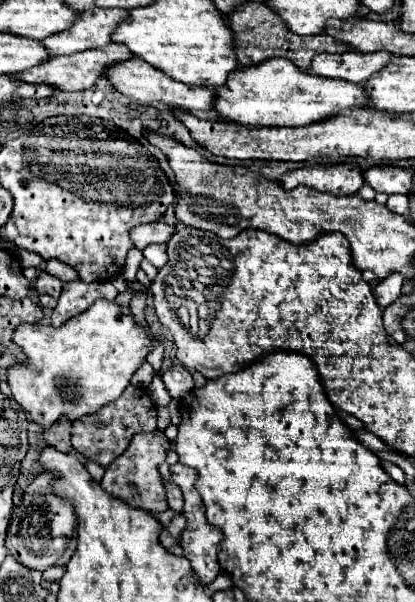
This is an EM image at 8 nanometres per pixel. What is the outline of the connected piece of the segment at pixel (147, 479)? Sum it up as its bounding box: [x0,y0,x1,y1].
[100,430,170,514]

